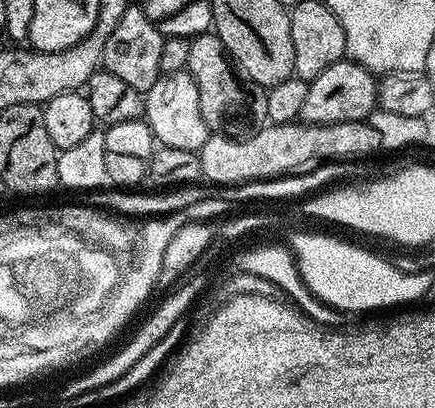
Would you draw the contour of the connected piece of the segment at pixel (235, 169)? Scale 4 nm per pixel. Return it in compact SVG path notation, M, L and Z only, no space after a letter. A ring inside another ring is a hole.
M366 120L356 122L340 122L339 124L308 124L295 122L293 124L270 124L259 130L255 136L247 140L229 140L222 134L211 134L204 146L198 151L203 177L211 180L214 186L233 186L244 184L248 180L273 180L285 177L286 172L294 172L297 168L306 168L309 164L318 164L321 160L346 160L349 156L370 156L382 148L380 134Z

